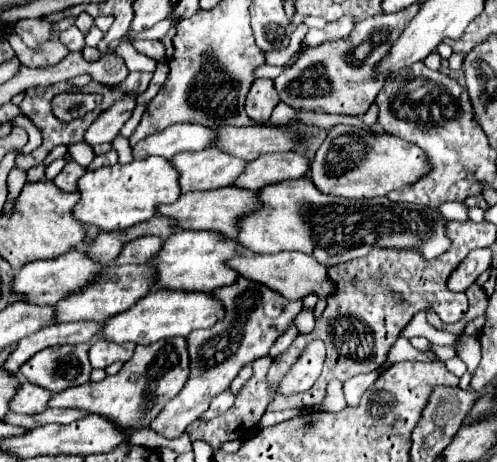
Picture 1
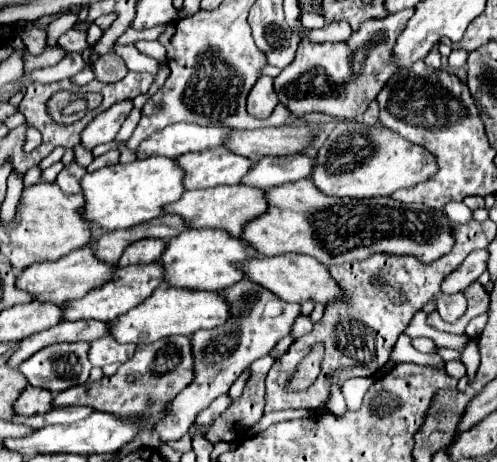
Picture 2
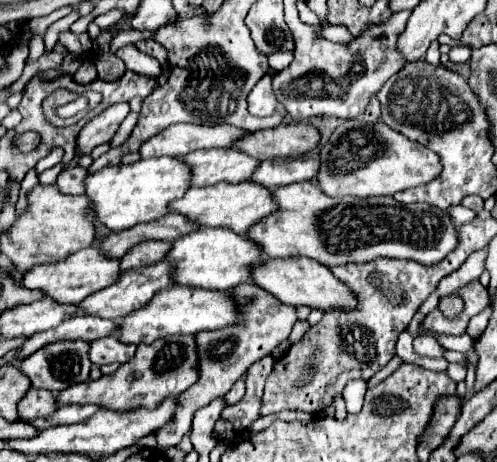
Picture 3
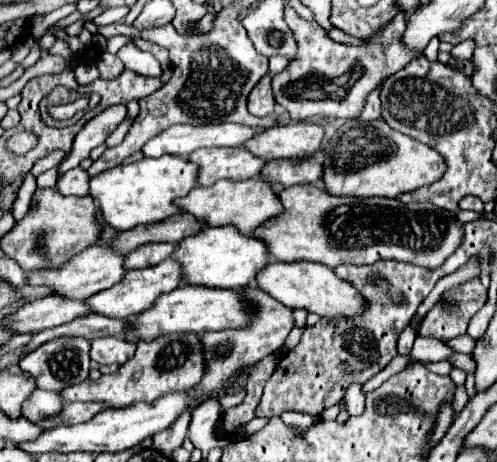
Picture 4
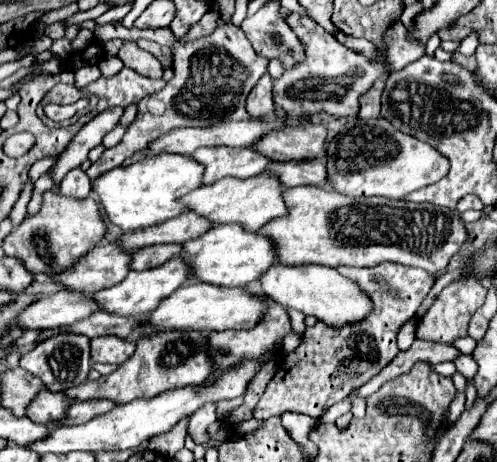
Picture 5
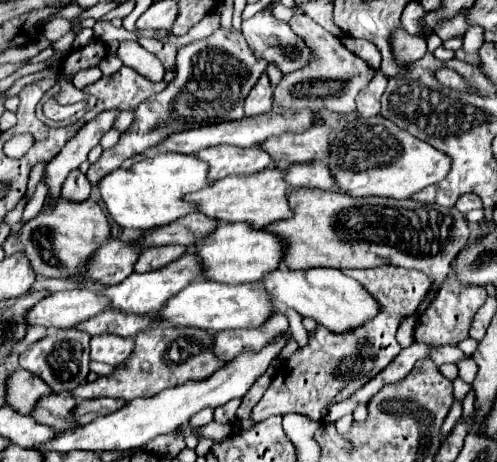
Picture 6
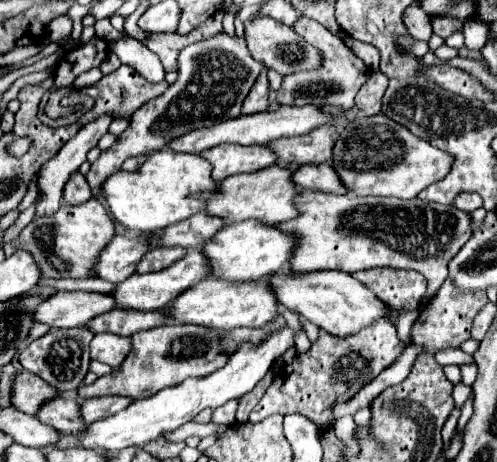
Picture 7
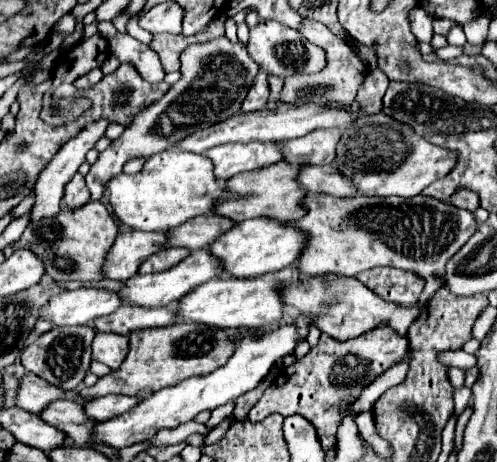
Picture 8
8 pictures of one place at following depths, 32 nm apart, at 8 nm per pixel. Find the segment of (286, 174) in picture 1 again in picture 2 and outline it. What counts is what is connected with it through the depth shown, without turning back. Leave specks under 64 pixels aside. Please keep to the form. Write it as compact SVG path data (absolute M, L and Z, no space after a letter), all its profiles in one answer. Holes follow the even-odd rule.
M306 154L274 156L274 158L266 156L260 162L256 162L256 168L252 168L252 172L248 172L248 176L242 182L268 190L280 184L310 178L314 168L316 168L316 158L310 158Z

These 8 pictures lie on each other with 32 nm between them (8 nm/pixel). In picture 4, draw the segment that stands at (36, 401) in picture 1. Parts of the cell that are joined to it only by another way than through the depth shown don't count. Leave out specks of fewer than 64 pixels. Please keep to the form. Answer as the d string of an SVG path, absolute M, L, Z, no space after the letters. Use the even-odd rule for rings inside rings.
M36 390L28 398L28 404L24 404L24 418L32 420L32 422L50 420L60 414L62 406L64 406L64 402L62 402L60 394L48 392L48 390Z

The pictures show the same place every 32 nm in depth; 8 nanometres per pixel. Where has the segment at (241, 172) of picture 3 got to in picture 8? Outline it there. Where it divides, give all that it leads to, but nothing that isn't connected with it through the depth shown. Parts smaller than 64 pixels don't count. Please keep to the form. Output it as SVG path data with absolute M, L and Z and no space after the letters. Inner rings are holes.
M248 142L248 144L224 144L224 146L216 146L216 148L210 148L208 152L208 158L214 162L214 172L216 172L216 178L220 180L230 180L232 176L240 174L240 172L246 172L246 170L258 170L262 166L268 166L268 164L276 164L284 158L282 154L282 148L278 146L278 142Z

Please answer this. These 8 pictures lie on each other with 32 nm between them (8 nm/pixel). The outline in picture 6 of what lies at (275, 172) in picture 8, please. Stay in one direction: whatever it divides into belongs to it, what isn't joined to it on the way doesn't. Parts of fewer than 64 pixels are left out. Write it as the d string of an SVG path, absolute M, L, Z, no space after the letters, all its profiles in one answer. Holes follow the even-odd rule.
M266 168L250 176L228 176L208 188L202 188L200 192L194 192L192 200L200 204L200 212L220 222L250 222L268 226L294 216L294 210L288 204L290 192L292 188L284 180L284 172L280 168Z

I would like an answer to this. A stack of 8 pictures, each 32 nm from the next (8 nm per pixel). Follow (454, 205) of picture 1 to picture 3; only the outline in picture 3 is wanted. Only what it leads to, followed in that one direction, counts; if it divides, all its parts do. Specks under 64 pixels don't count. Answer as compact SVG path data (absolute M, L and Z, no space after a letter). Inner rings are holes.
M458 204L456 208L450 208L448 212L450 212L452 220L454 220L458 226L462 226L462 224L468 224L468 222L472 222L472 220L476 218L476 212L472 212L472 210L468 210L468 208L460 206L460 204Z

